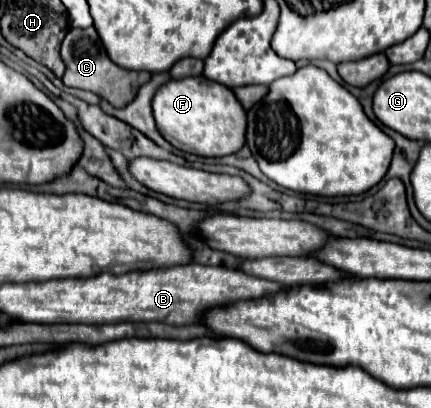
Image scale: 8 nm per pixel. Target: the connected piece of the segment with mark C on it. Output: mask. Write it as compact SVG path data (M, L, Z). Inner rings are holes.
M94 26L84 28L84 30L82 28L70 28L66 38L62 40L60 56L66 64L66 72L64 72L64 78L62 78L62 82L66 86L90 90L90 92L98 94L100 98L108 100L116 108L124 108L126 104L130 104L134 100L134 96L138 94L138 88L150 80L148 72L128 72L128 70L116 66L108 58Z

